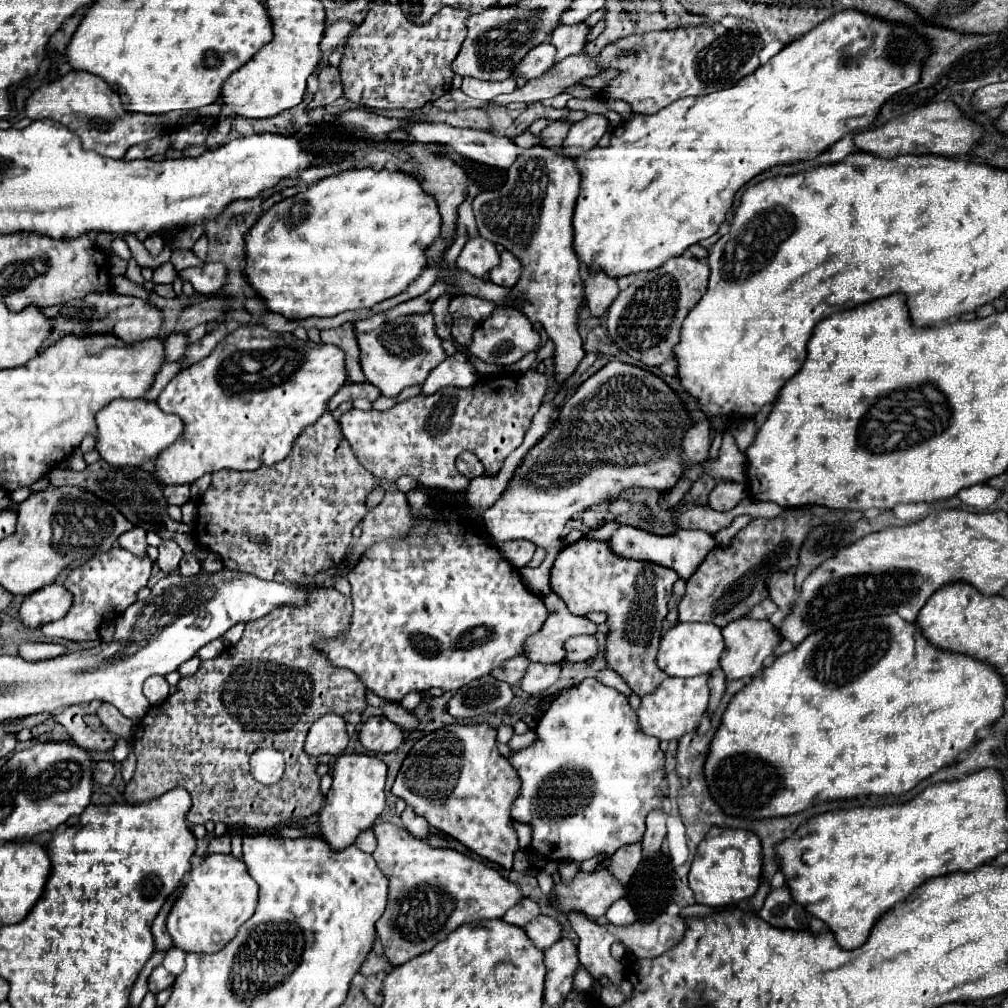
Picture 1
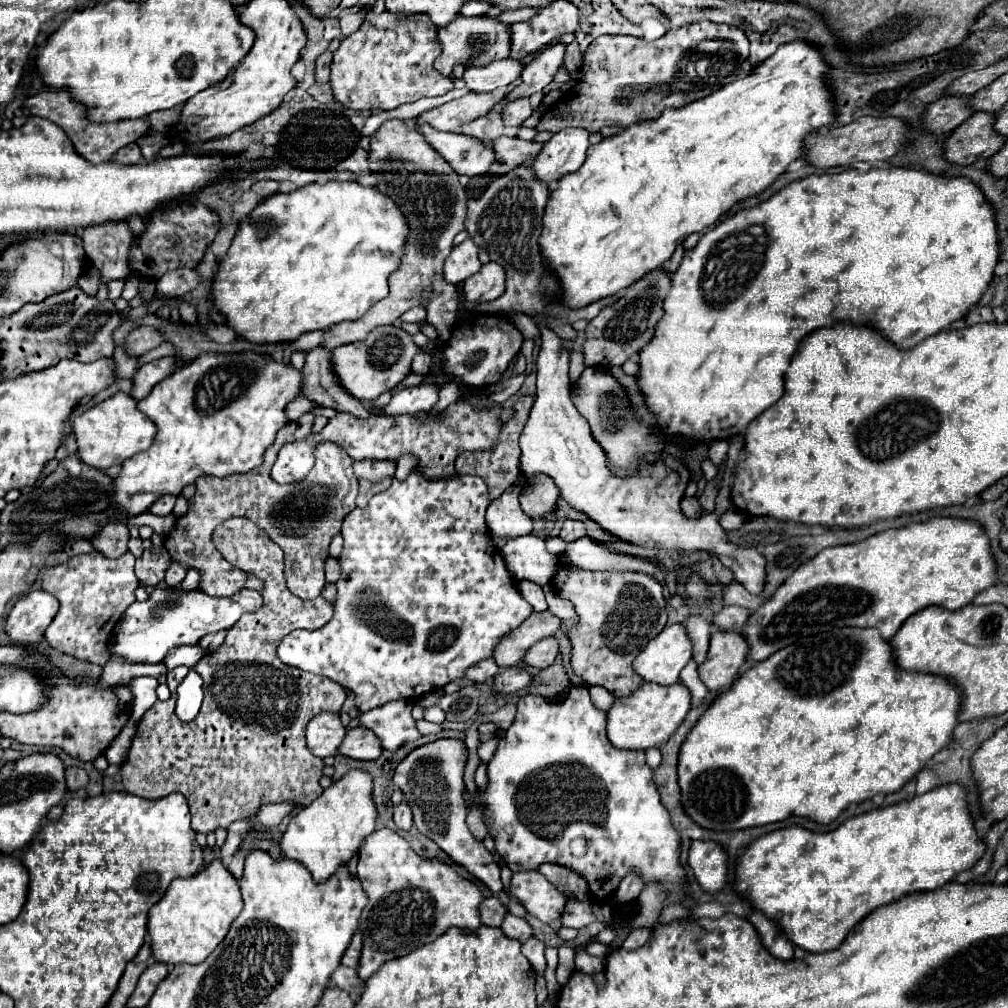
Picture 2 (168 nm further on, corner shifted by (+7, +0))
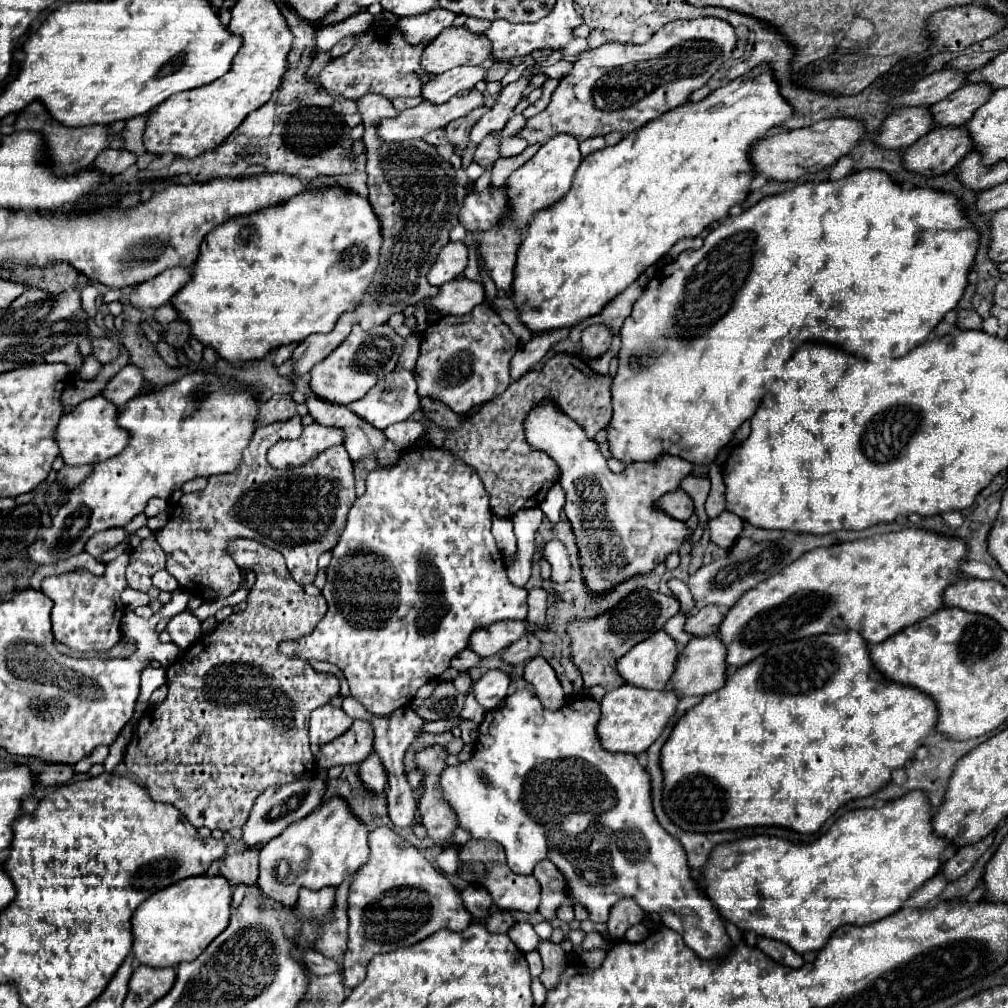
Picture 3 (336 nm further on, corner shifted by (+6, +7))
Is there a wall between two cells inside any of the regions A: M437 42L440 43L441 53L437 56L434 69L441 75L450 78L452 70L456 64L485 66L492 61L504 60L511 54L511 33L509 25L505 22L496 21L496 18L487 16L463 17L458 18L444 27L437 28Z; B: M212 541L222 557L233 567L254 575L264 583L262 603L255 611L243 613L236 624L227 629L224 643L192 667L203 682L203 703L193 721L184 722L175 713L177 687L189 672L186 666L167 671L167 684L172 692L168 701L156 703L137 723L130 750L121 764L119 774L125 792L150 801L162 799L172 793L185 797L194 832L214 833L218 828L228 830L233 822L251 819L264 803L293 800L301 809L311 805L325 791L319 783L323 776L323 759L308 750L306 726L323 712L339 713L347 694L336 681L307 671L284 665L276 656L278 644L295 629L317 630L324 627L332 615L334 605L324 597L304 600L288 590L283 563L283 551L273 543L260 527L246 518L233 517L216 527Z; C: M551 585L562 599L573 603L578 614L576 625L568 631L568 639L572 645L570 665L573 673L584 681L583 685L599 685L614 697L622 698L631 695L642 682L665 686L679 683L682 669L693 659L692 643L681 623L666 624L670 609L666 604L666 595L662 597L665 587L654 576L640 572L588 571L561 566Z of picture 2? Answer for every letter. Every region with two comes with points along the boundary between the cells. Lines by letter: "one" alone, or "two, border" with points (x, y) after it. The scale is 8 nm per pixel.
A: one
B: one
C: two, border (666, 624), (645, 645), (632, 662), (631, 668), (643, 681)

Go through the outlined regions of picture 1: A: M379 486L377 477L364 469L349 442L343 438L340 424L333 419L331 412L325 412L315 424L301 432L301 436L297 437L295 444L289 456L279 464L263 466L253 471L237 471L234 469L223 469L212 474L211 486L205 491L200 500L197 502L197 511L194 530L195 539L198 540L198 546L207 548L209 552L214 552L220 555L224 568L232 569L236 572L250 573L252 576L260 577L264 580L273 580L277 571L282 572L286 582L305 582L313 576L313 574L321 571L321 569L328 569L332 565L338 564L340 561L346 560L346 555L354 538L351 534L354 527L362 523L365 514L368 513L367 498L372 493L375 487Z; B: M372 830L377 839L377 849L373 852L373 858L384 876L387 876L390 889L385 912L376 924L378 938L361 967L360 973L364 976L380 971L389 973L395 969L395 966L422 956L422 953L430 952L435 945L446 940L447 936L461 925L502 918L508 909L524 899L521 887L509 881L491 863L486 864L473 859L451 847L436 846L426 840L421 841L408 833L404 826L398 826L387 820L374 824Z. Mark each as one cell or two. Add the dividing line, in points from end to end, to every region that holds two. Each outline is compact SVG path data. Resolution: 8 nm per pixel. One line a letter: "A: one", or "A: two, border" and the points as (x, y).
A: one
B: two, border (378, 938), (386, 958), (394, 966)

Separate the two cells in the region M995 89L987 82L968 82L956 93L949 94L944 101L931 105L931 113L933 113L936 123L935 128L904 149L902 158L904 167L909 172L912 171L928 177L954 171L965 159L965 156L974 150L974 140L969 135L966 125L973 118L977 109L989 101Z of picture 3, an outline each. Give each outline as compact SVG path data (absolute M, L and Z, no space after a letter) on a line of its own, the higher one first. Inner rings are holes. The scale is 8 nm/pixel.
M968 82L944 101L931 105L936 125L964 126L993 95L996 88L987 82Z
M940 126L904 149L904 167L913 173L937 176L954 171L974 150L974 140L964 126Z

